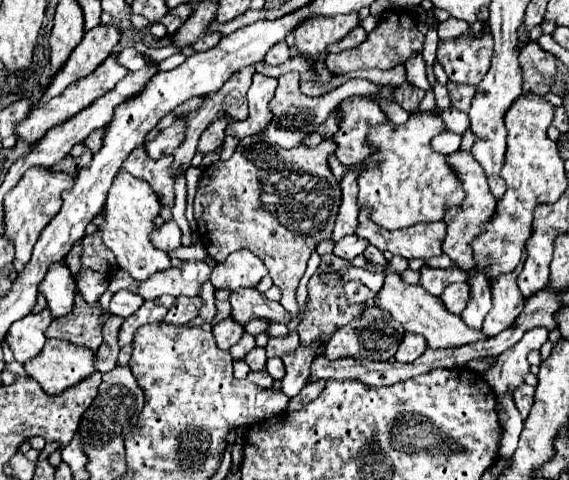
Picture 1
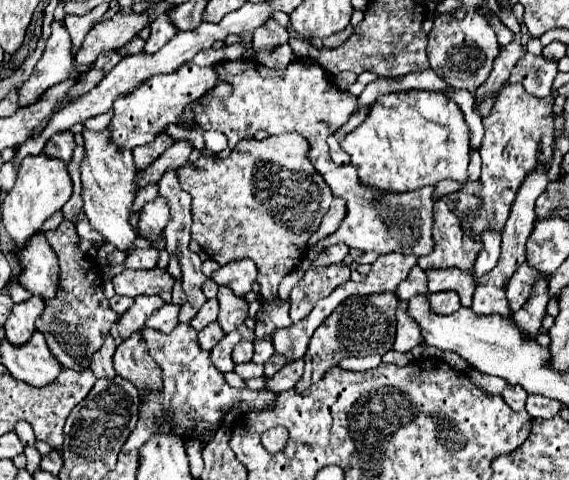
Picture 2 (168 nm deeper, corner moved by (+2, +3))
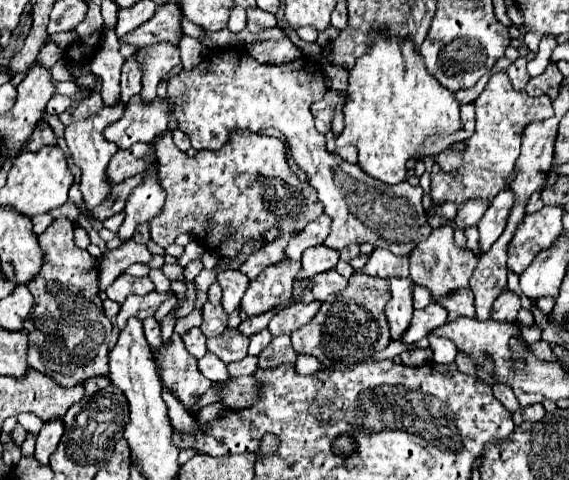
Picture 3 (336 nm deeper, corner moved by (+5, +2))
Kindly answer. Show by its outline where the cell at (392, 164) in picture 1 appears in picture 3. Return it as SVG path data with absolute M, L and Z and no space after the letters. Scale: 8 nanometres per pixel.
M379 33L367 53L355 61L353 71L349 71L347 103L343 109L345 131L335 143L355 145L359 149L359 167L383 183L405 181L407 161L417 155L425 137L455 133L463 127L455 93L427 73L419 53L411 39L399 41Z

